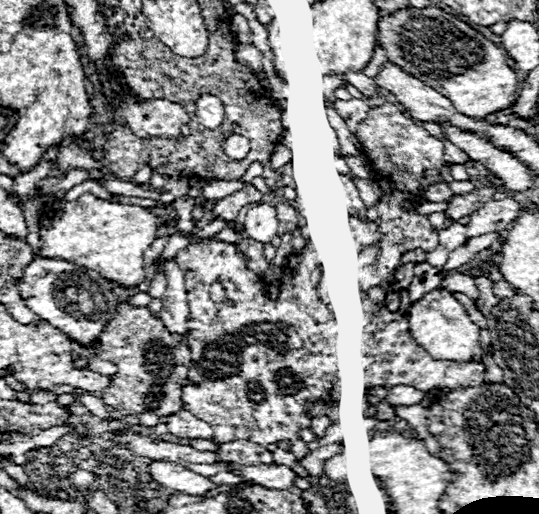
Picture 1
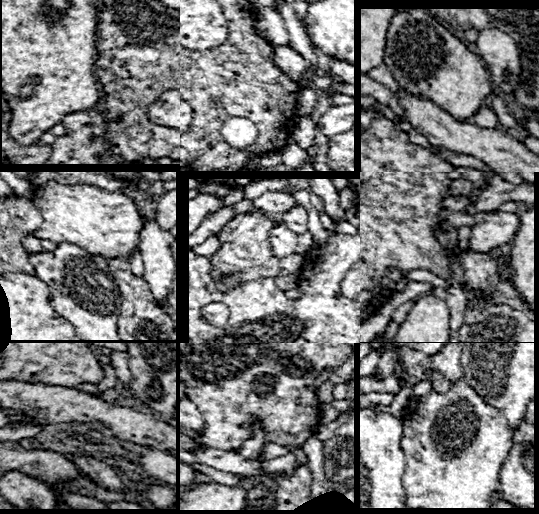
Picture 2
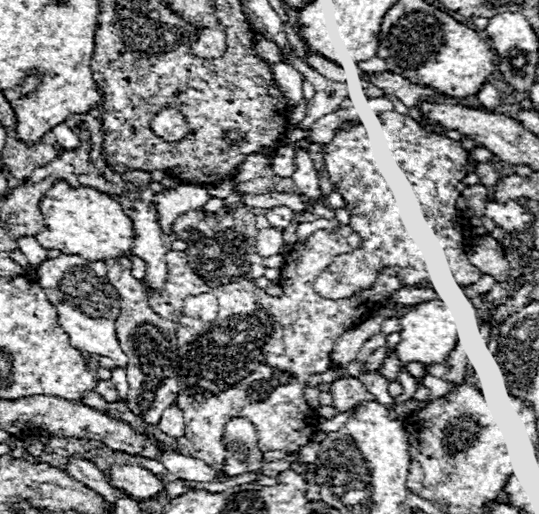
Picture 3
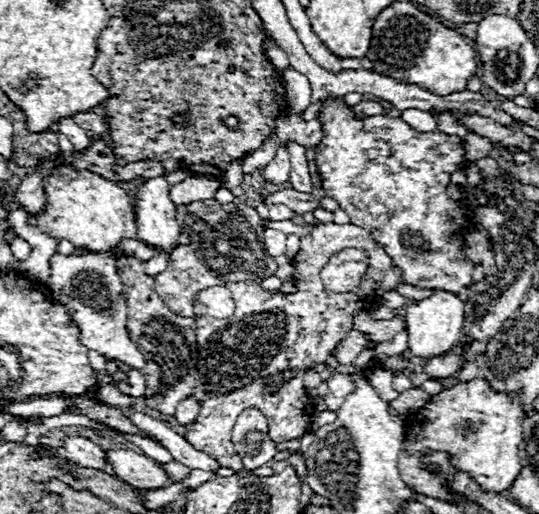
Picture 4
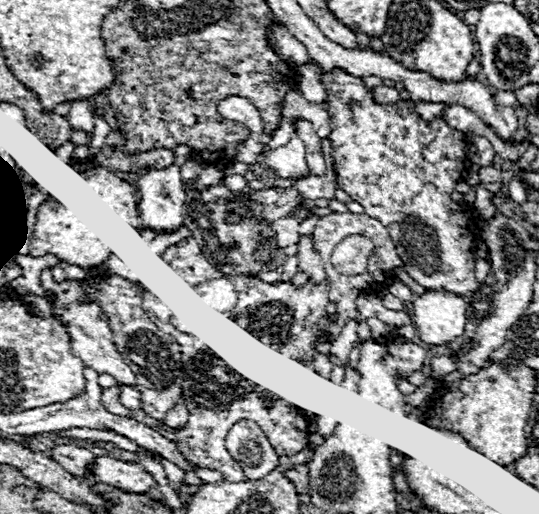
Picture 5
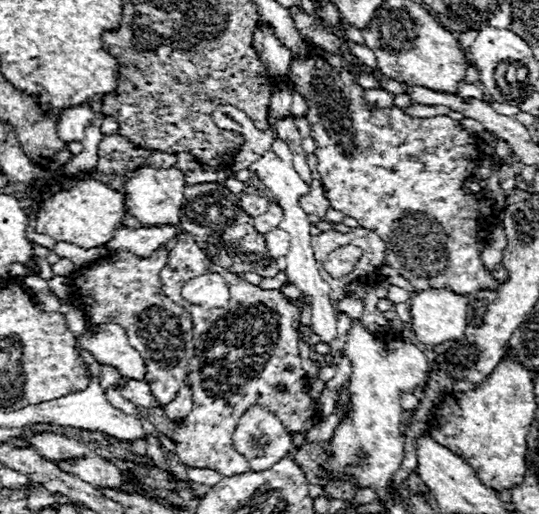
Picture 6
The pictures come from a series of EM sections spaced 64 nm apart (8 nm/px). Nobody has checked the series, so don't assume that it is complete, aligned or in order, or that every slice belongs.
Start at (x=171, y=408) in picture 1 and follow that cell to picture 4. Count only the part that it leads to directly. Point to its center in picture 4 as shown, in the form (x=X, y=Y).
(x=169, y=341)

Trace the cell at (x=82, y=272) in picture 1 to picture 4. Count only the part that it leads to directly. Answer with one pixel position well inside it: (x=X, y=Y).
(x=88, y=287)

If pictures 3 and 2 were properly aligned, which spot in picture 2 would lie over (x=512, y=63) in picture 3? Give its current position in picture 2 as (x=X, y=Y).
(x=503, y=81)

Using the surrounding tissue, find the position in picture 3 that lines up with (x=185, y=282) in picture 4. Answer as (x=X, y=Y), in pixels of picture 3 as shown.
(x=170, y=286)

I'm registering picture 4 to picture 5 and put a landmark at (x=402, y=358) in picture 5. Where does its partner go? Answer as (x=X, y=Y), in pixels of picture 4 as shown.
(x=391, y=367)

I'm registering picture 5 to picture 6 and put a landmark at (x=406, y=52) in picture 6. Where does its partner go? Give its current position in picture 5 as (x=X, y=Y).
(x=417, y=43)

